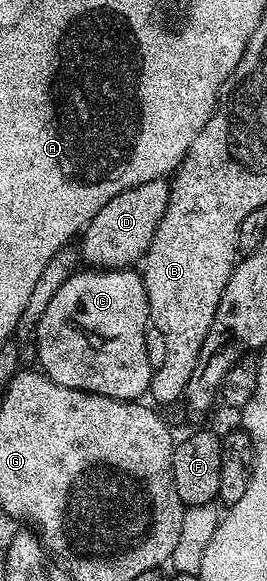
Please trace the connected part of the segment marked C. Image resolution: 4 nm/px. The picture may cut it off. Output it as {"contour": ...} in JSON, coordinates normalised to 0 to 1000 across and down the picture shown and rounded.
{"contour":[[[502,461],[285,466],[199,508],[135,570],[142,633],[228,666],[300,670],[442,690],[521,690],[566,668],[573,621],[551,609],[566,537],[532,475]]]}

